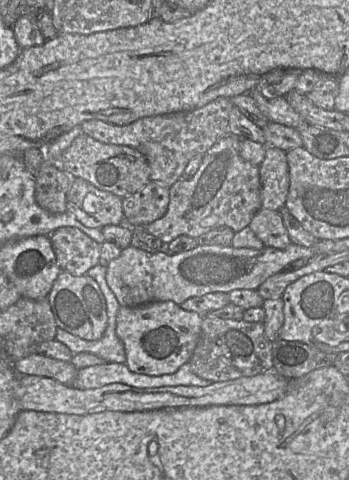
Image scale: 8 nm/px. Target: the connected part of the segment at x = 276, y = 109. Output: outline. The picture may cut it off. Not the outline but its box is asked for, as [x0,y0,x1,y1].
[249,89,306,129]

